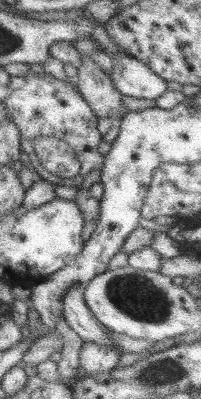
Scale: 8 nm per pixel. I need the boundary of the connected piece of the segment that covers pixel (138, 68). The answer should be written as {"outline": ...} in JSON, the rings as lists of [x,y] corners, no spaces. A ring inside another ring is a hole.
{"outline":[[[118,53],[113,61],[110,79],[120,94],[137,99],[156,100],[167,90],[167,82],[137,58]]]}

